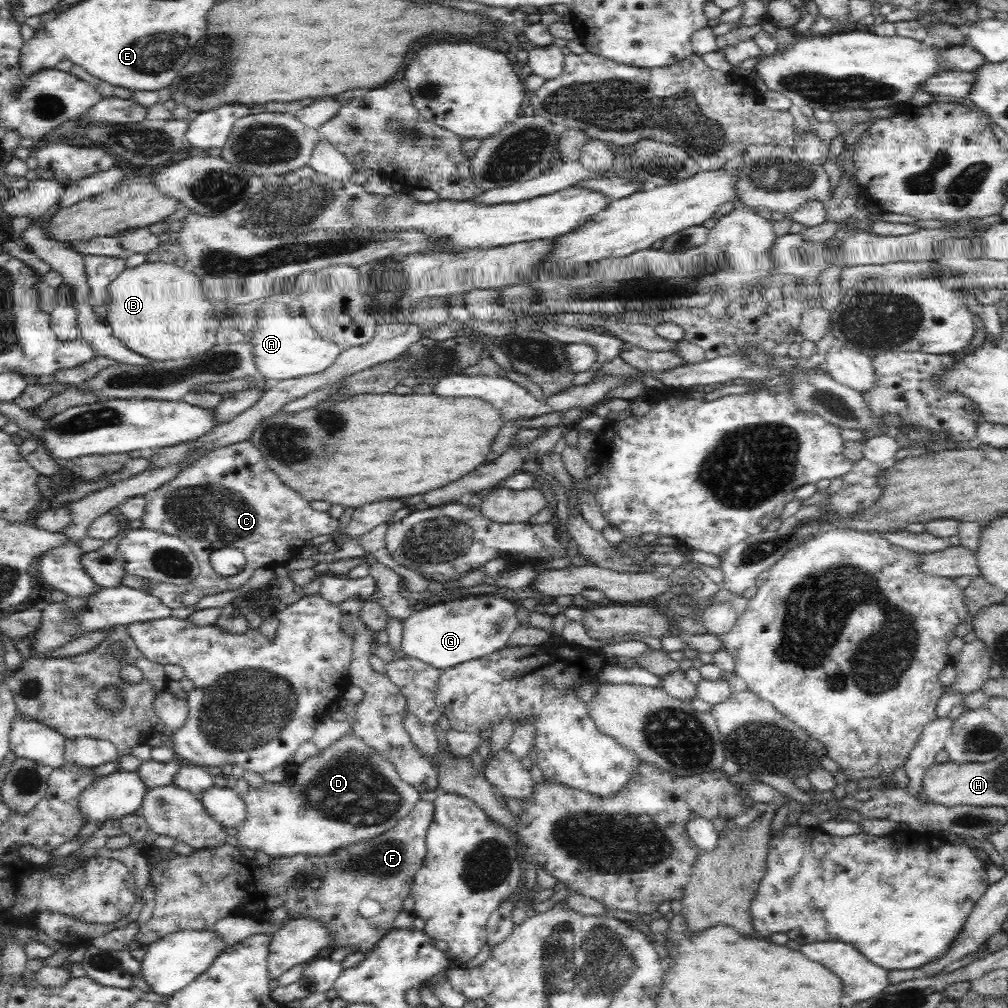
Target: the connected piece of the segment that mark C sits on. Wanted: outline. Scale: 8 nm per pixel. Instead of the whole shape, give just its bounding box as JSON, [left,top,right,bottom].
[140,440,338,609]

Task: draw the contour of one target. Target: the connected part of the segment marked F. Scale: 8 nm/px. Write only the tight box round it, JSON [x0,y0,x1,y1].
[135,799,433,958]

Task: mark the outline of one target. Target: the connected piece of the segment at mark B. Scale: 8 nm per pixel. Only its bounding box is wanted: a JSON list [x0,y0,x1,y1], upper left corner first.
[104,261,219,361]

